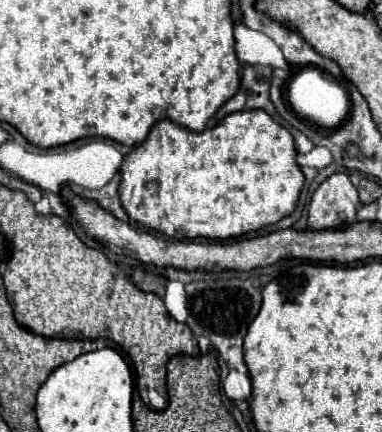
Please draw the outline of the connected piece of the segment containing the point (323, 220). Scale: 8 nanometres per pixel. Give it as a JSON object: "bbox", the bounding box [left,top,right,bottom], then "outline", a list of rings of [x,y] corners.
{"bbox":[308,174,358,230],"outline":[[[332,174],[314,192],[308,206],[308,230],[340,228],[356,222],[358,192],[346,174]]]}

